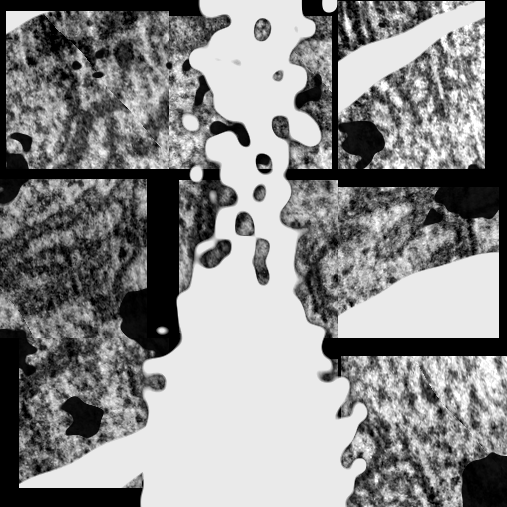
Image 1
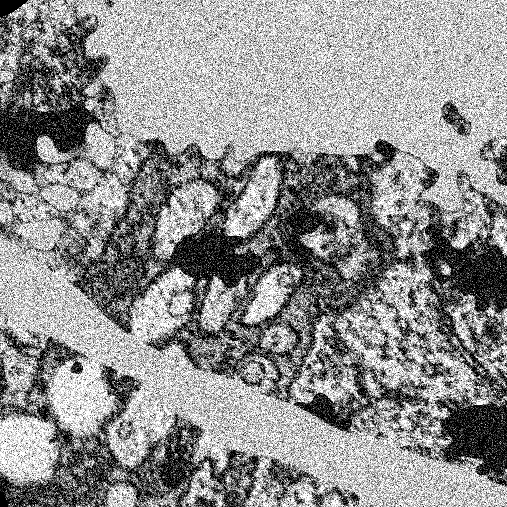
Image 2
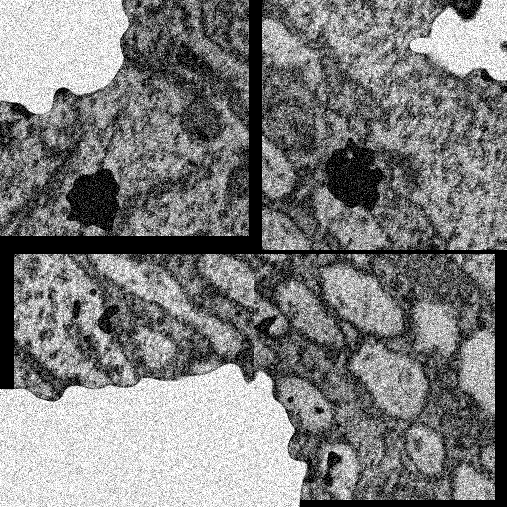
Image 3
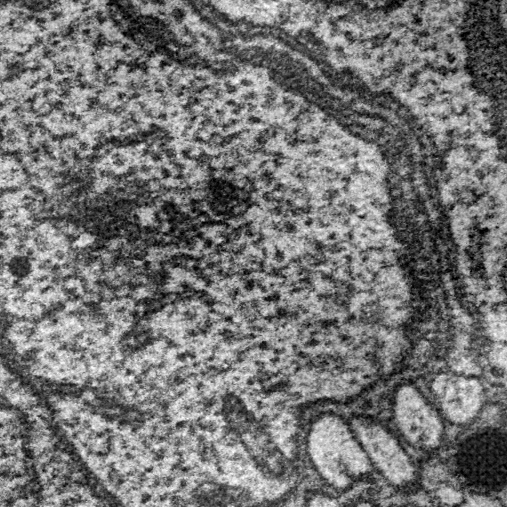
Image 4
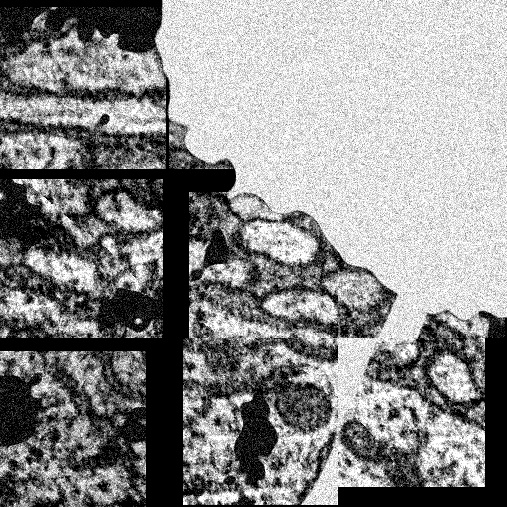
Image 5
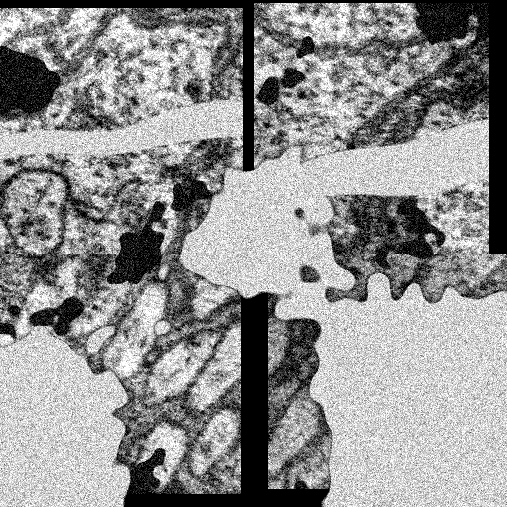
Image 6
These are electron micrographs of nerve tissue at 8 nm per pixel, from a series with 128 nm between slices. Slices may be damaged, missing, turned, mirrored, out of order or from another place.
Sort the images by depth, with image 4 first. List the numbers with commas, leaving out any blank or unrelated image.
4, 1, 6, 5, 3, 2

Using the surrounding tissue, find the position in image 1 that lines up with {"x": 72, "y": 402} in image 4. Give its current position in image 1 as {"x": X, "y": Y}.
{"x": 93, "y": 86}

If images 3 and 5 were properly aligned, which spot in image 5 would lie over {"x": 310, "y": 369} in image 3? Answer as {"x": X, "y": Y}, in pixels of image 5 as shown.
{"x": 344, "y": 320}

